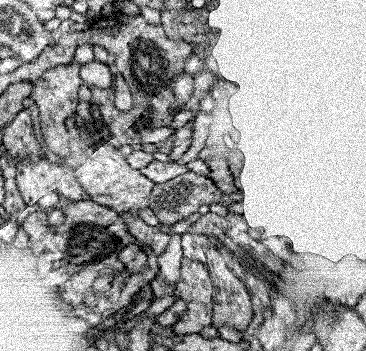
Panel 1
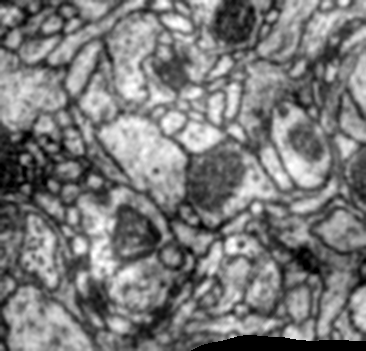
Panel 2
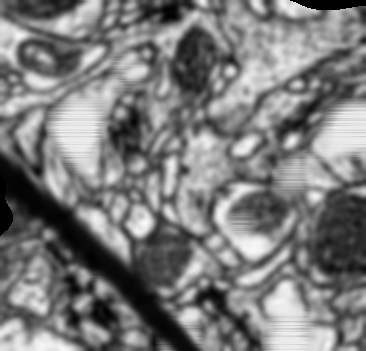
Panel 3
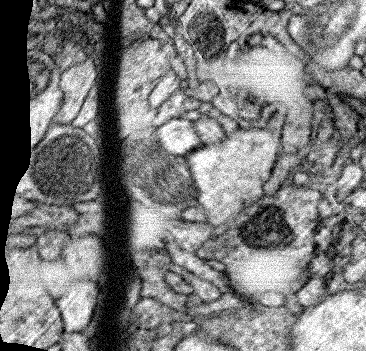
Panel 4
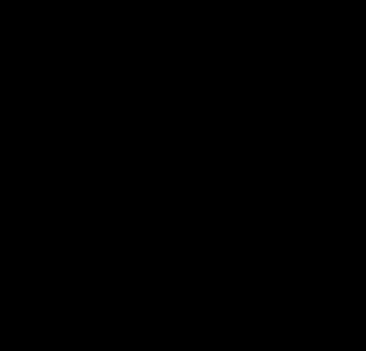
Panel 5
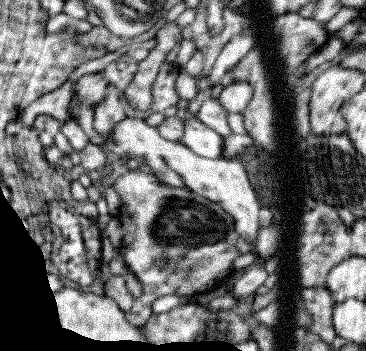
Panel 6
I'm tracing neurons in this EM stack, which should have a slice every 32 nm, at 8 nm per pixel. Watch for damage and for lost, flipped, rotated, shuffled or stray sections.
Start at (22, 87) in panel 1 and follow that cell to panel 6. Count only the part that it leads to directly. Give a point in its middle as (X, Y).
(91, 90)

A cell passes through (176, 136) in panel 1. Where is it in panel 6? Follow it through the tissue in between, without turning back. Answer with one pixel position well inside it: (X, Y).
(210, 114)

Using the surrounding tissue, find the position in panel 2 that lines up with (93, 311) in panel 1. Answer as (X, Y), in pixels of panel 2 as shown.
(133, 310)

